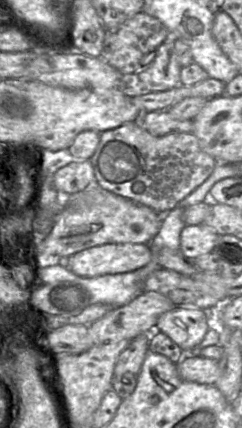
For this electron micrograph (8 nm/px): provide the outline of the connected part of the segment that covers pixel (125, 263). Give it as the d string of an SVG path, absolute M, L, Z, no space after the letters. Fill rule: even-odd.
M110 243L75 253L66 269L82 277L127 273L147 265L152 255L149 244Z

